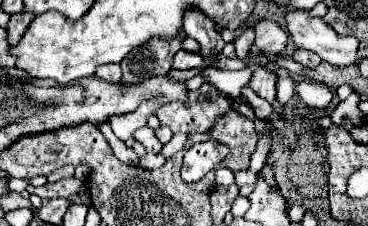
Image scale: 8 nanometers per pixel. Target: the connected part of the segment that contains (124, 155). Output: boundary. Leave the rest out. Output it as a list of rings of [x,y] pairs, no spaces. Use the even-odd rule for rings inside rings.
[[[109,123],[99,125],[99,131],[105,135],[105,139],[109,141],[109,145],[111,145],[111,149],[113,149],[115,157],[117,157],[121,163],[125,163],[125,165],[139,165],[139,155],[137,155],[131,147],[127,147],[121,139],[115,137],[115,133],[111,131],[111,125],[109,125]]]

